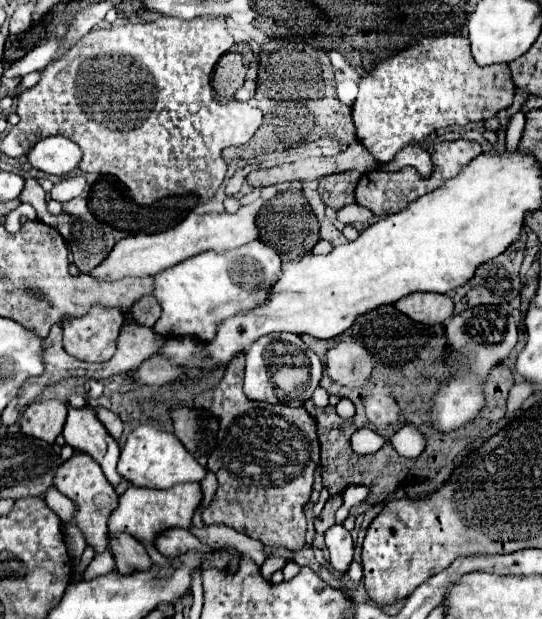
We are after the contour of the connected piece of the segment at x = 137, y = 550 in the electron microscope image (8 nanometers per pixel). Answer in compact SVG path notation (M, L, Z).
M125 532L109 534L109 550L111 550L117 570L121 574L141 572L141 570L149 570L153 566L143 544Z

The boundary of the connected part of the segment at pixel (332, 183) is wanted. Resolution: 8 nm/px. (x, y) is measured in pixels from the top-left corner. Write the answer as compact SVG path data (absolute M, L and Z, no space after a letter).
M341 172L319 178L319 194L329 208L343 208L347 204L355 204L355 186L361 178L359 172Z

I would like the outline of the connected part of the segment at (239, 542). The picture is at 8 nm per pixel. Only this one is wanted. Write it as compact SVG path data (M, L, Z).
M211 524L211 526L201 526L201 528L191 526L189 530L193 536L197 536L203 544L207 544L213 550L231 550L233 548L239 554L255 560L259 566L267 558L267 552L263 550L261 542L257 542L241 532L235 532L233 528L225 528L223 524Z

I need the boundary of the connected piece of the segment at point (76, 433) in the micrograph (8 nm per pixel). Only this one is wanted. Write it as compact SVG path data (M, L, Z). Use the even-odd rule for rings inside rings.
M67 404L67 422L63 428L65 442L89 454L103 468L107 480L117 486L123 478L117 474L119 444L109 436L105 426L97 420L95 410L89 406L73 408Z

